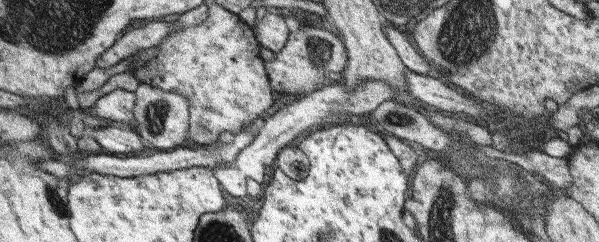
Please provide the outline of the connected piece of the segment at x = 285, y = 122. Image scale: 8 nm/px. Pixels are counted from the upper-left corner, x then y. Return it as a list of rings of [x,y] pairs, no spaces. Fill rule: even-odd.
[[[365,79],[357,83],[355,89],[345,89],[345,85],[340,82],[327,82],[321,88],[301,95],[289,105],[284,105],[273,115],[265,117],[263,126],[259,128],[257,135],[253,136],[251,143],[239,150],[239,153],[228,163],[218,165],[211,169],[212,173],[221,181],[221,187],[225,192],[233,197],[246,197],[245,180],[252,179],[259,184],[266,182],[263,173],[265,165],[273,165],[277,152],[289,145],[301,131],[313,127],[329,114],[362,114],[372,112],[381,102],[389,101],[395,96],[395,91],[389,87],[389,83],[375,81],[375,79]]]

